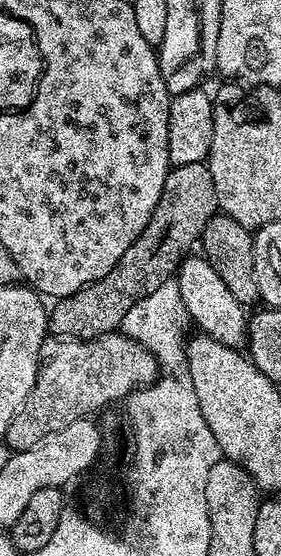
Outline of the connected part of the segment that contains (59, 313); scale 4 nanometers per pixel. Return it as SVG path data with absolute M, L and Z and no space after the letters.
M208 162L173 167L167 181L163 181L159 205L155 205L143 233L131 241L115 269L107 277L99 277L99 281L56 300L48 308L50 332L63 339L94 339L114 334L135 301L155 293L159 285L174 278L182 259L198 246L207 221L218 211L215 181L211 181Z

